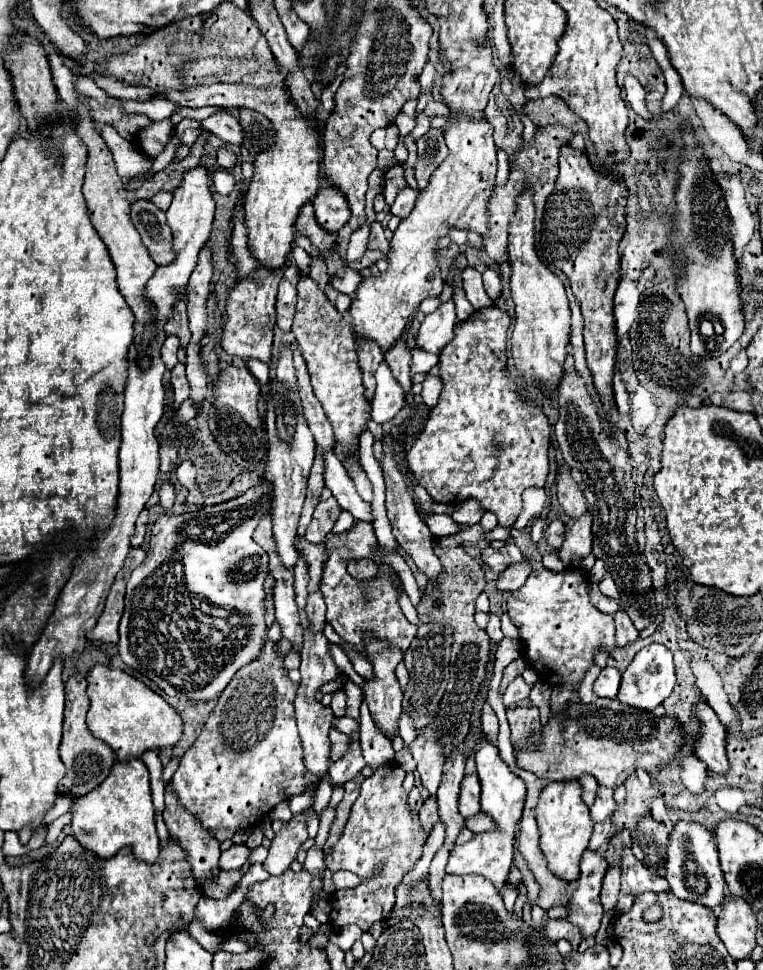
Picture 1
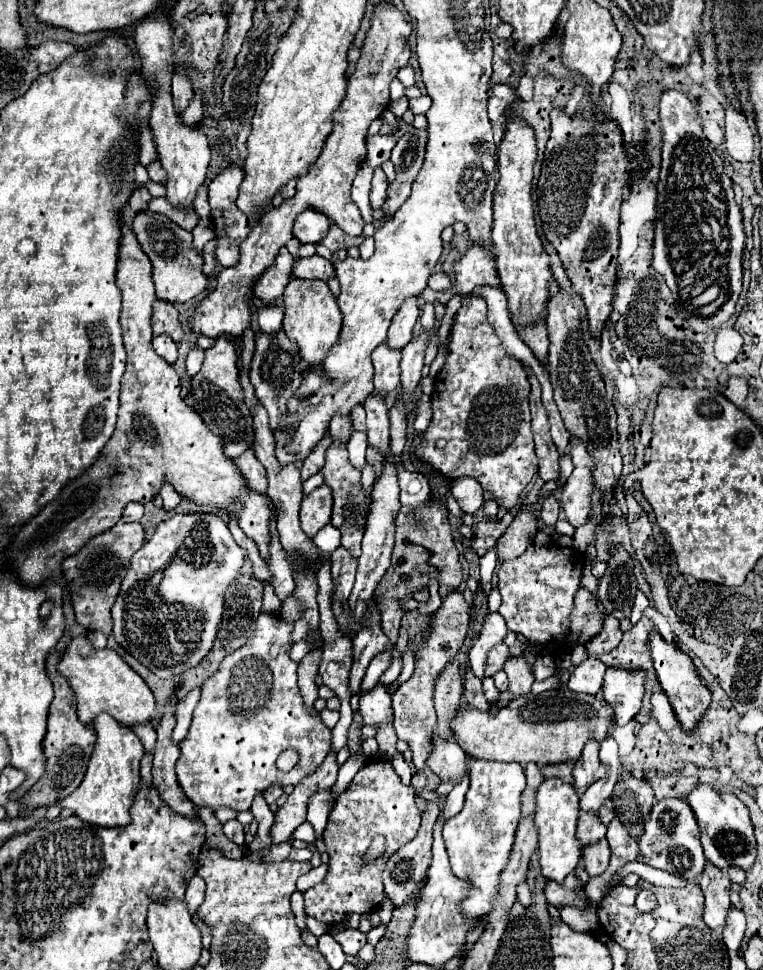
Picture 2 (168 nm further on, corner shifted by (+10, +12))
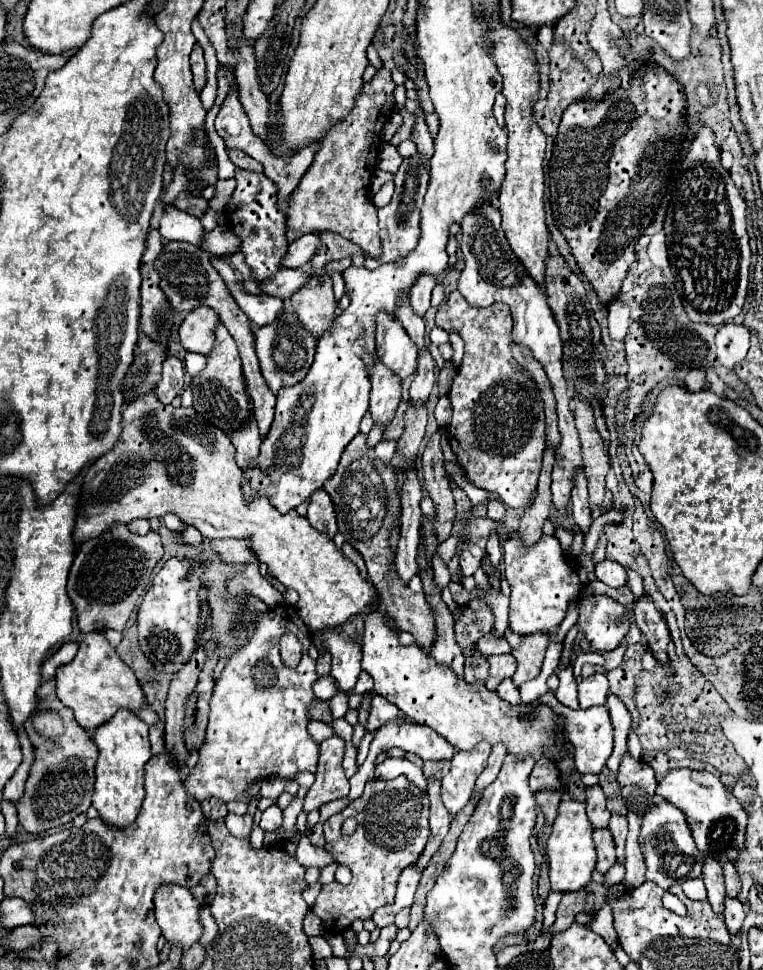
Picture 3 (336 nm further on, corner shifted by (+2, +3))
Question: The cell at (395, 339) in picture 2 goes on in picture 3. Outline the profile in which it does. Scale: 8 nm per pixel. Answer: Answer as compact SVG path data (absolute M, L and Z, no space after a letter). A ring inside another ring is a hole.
M420 277L416 285L410 291L410 307L418 317L424 317L424 313L430 309L430 293L436 285L434 277Z

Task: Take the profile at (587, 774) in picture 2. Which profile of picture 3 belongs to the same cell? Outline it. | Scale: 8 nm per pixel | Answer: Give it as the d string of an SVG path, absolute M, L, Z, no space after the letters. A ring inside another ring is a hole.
M552 691L544 693L539 699L544 701L546 705L550 705L554 711L558 711L560 715L566 717L566 737L568 741L574 745L574 763L576 763L576 769L578 773L586 775L586 773L592 773L592 775L600 775L608 757L612 755L612 723L610 723L610 715L608 715L608 709L606 705L602 707L590 707L590 709L568 709L564 707Z

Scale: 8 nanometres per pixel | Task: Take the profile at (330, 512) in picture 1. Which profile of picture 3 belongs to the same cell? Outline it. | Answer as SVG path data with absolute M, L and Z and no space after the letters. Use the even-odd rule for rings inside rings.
M318 489L316 493L312 493L306 517L312 523L312 527L316 527L320 533L326 533L330 539L336 535L338 527L336 527L334 505L324 489Z

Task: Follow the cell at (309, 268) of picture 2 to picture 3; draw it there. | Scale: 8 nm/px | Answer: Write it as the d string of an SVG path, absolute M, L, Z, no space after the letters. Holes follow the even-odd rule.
M280 269L280 273L276 273L276 281L268 281L268 285L260 285L260 289L266 295L272 297L280 297L280 299L288 299L292 297L306 281L310 279L310 273L304 269Z

